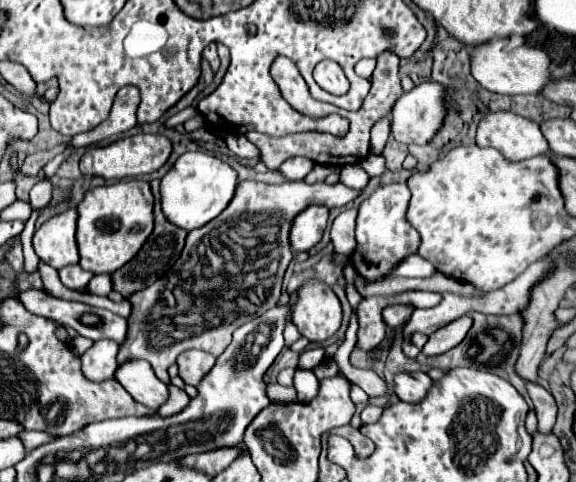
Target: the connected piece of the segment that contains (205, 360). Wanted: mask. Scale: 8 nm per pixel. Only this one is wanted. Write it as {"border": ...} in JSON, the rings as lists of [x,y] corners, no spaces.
{"border":[[[184,351],[180,353],[176,365],[178,365],[178,375],[186,385],[194,385],[202,381],[206,371],[210,371],[210,365],[214,365],[214,355],[204,353],[204,351]]]}

